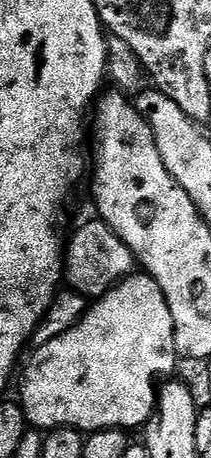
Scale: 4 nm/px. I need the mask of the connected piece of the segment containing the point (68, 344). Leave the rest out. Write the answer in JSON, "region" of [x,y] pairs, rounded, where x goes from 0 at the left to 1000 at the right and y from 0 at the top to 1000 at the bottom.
{"region":[[[640,603],[607,605],[597,611],[521,627],[483,651],[436,657],[412,683],[355,712],[327,716],[299,731],[270,734],[265,740],[237,742],[209,758],[161,766],[156,773],[166,775],[152,777],[147,793],[133,795],[128,810],[109,817],[109,869],[100,867],[109,904],[123,908],[133,924],[190,943],[284,939],[308,930],[398,943],[460,939],[592,939],[621,943],[635,941],[635,930],[659,930],[654,934],[692,932],[697,919],[716,915],[716,902],[735,897],[744,836],[796,821],[825,819],[810,817],[829,808],[834,775],[820,771],[825,764],[829,718],[820,716],[820,690],[796,686],[787,659],[749,640],[720,638],[711,642],[706,635],[673,633]]]}

